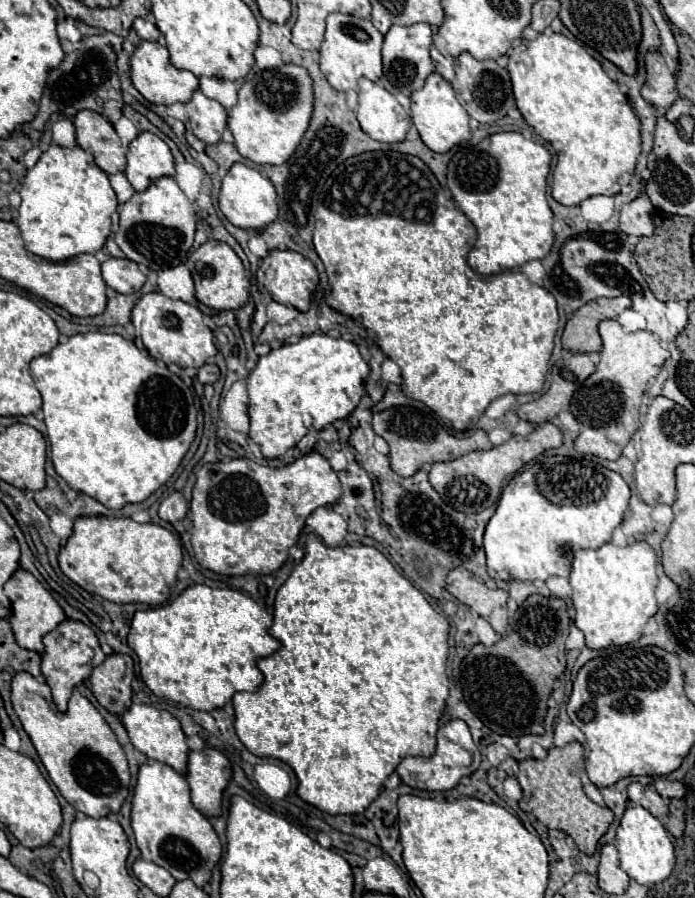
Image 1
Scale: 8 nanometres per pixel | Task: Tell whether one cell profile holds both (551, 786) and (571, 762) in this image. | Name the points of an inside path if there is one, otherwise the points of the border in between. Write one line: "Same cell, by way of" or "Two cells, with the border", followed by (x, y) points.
Same cell, by way of (563, 773)

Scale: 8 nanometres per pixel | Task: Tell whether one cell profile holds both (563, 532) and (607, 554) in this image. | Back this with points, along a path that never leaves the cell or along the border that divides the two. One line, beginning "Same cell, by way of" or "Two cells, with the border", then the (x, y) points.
Two cells, with the border (571, 597), (572, 587), (566, 577), (570, 575), (574, 555), (582, 549), (599, 549), (602, 545), (608, 543)

